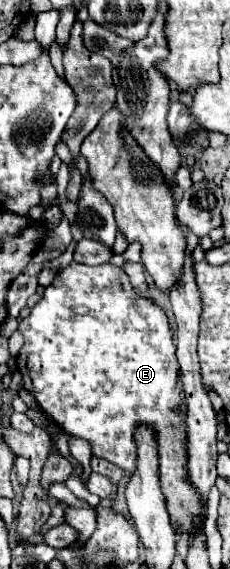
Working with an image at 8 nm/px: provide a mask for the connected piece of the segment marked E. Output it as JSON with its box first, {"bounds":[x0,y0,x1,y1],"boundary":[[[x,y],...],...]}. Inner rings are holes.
{"bounds":[17,263,201,533],"boundary":[[[71,263],[65,269],[61,269],[55,279],[51,281],[51,285],[45,287],[43,297],[37,301],[37,305],[31,309],[31,313],[25,319],[19,319],[19,333],[23,335],[23,347],[17,355],[17,369],[23,375],[23,387],[35,395],[39,407],[69,435],[77,435],[83,437],[91,443],[93,447],[93,455],[107,459],[115,465],[119,465],[121,469],[125,469],[127,473],[133,473],[135,465],[137,465],[137,447],[133,443],[133,425],[137,423],[147,423],[157,431],[159,437],[159,457],[161,457],[161,487],[167,499],[167,509],[171,515],[171,523],[175,529],[179,531],[189,531],[193,533],[193,527],[199,523],[201,515],[199,515],[199,495],[193,491],[193,487],[187,485],[187,467],[185,467],[185,459],[187,459],[187,447],[185,447],[185,411],[183,411],[183,391],[179,387],[179,363],[177,363],[177,355],[175,355],[175,345],[173,345],[173,337],[171,337],[171,329],[169,329],[169,321],[165,311],[151,299],[143,299],[135,293],[127,273],[111,263],[103,263],[97,267],[91,265],[83,265],[83,263]]]}

